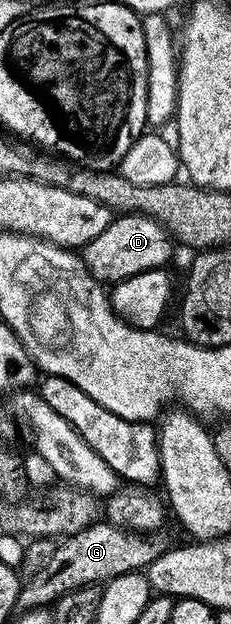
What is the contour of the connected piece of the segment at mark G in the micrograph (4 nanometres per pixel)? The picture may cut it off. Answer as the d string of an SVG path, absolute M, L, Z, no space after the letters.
M96 522L79 533L73 533L57 543L56 554L53 555L50 564L38 570L37 574L30 576L24 583L19 608L47 608L65 594L84 588L86 584L98 585L110 580L112 576L146 569L148 564L155 561L169 547L168 541L151 540L155 539L150 535L129 532L126 528L116 528L110 522Z

